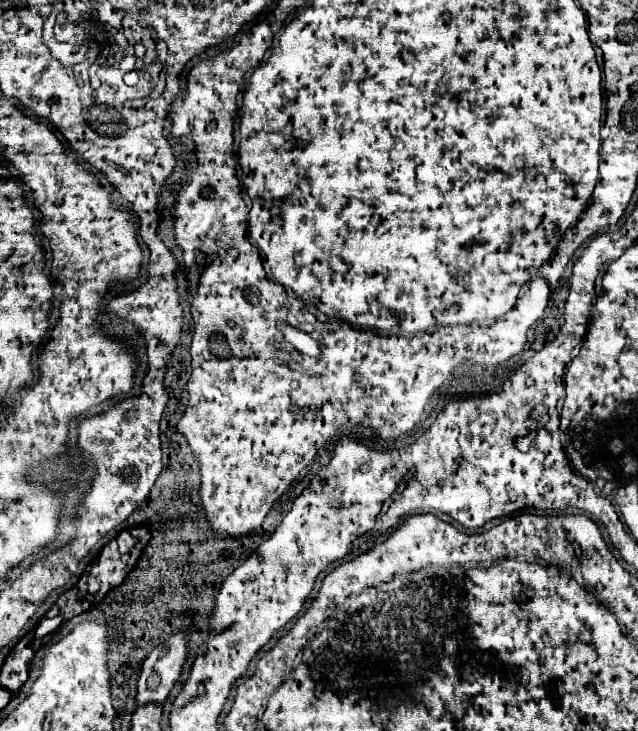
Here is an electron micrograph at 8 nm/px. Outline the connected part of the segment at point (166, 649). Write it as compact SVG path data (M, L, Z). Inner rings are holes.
M187 631L175 633L169 641L157 645L151 655L143 661L143 669L137 681L137 705L163 703L173 683L179 679L183 661L187 657Z

